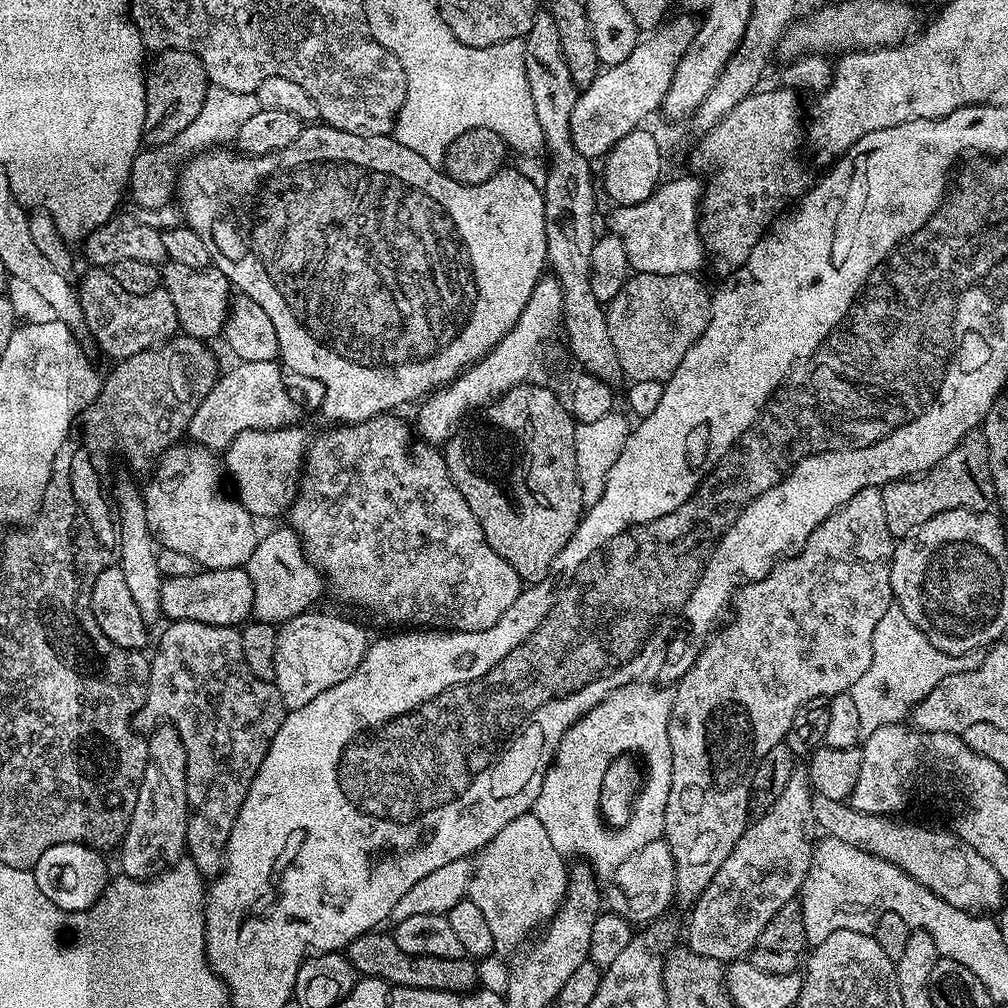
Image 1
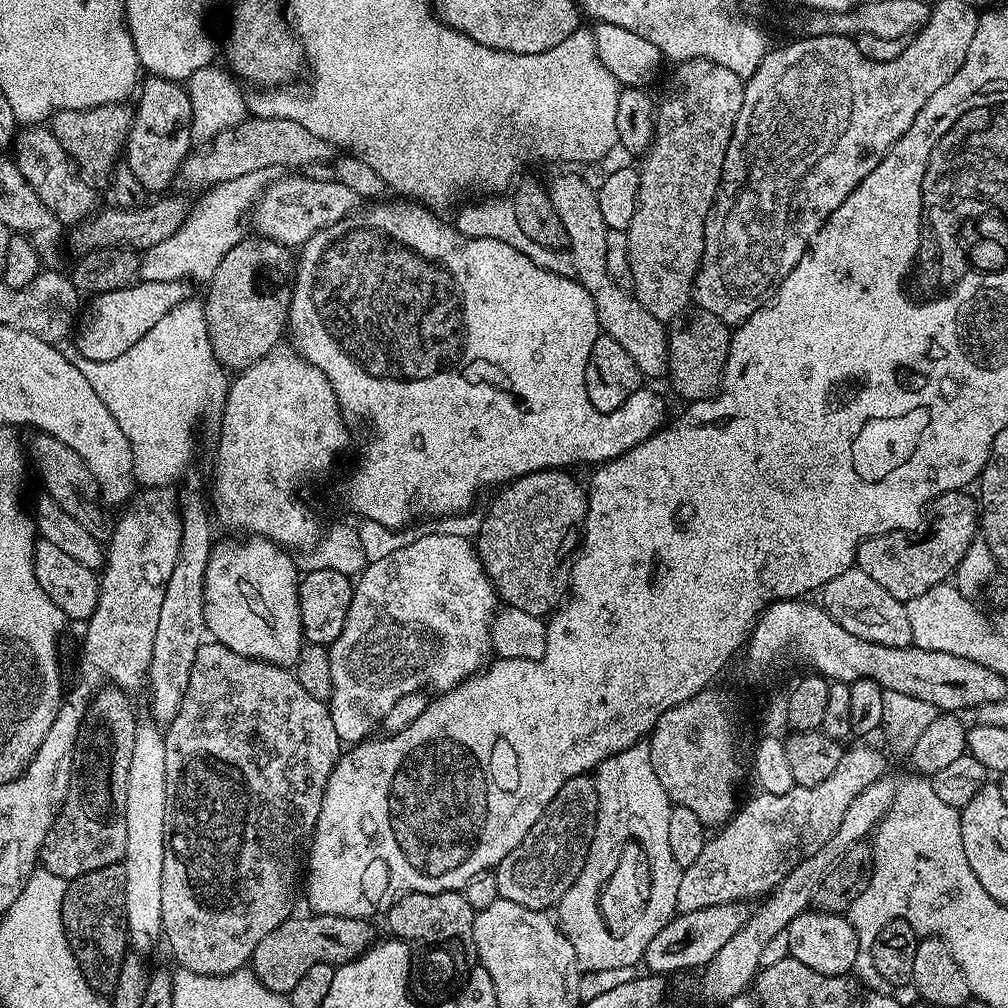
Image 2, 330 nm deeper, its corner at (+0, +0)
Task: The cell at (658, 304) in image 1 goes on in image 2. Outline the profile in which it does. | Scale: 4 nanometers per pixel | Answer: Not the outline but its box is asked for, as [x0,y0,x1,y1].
[668,311,732,400]

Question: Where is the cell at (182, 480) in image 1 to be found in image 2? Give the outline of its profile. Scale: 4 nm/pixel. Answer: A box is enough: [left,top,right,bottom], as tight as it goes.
[204,534,306,668]

